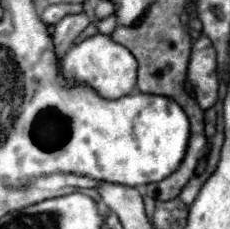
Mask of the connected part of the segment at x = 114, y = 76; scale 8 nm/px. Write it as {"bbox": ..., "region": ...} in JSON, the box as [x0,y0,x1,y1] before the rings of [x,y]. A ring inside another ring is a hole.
{"bbox":[61,35,137,99],"region":[[[93,35],[75,43],[67,51],[67,55],[63,55],[61,67],[63,67],[63,75],[69,81],[81,81],[93,87],[105,99],[119,99],[135,89],[135,79],[137,79],[135,57],[129,53],[129,49],[125,49],[119,43],[113,43],[105,35]]]}

